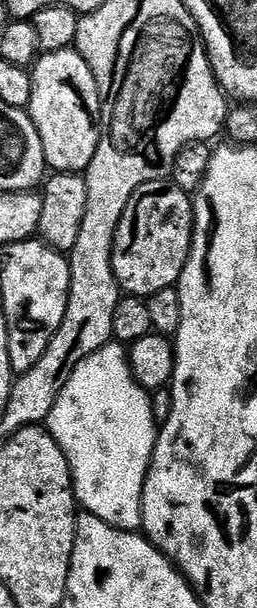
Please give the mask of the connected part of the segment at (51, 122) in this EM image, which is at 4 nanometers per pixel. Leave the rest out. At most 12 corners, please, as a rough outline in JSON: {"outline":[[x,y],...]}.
{"outline":[[74,48],[39,55],[28,114],[54,172],[96,154],[96,78]]}

